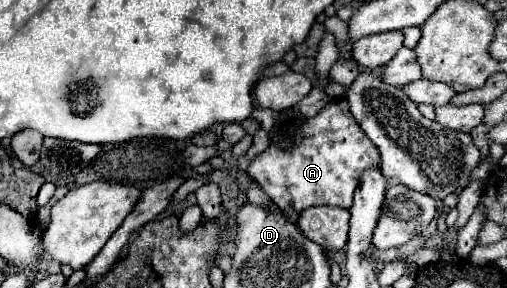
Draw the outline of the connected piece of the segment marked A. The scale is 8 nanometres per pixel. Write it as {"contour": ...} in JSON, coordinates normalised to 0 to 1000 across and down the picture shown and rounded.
{"contour":[[[663,340],[663,347],[647,354],[623,403],[588,410],[576,431],[568,431],[564,444],[548,451],[544,479],[529,507],[529,521],[509,535],[505,549],[497,549],[485,597],[536,688],[536,701],[544,715],[552,715],[552,729],[580,722],[584,736],[596,736],[611,715],[690,722],[698,653],[710,632],[714,604],[730,583],[750,583],[750,521],[722,479],[718,451],[694,410],[682,340]]]}

